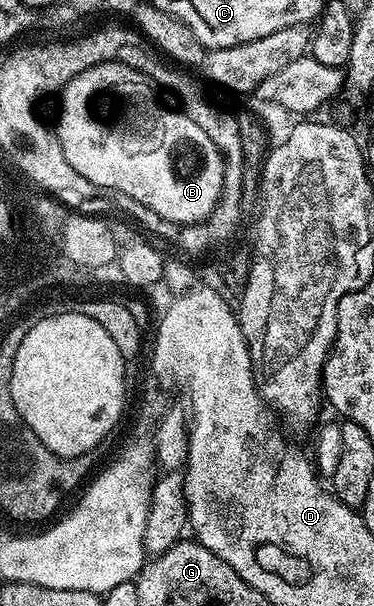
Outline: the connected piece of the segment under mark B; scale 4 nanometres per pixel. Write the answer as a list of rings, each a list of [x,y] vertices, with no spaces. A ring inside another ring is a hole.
[[[107,59],[101,61],[98,65],[93,65],[87,69],[82,69],[74,75],[74,78],[67,83],[61,91],[60,100],[62,100],[62,114],[58,117],[58,125],[56,121],[56,132],[60,143],[64,147],[64,155],[68,159],[68,163],[72,163],[72,167],[76,167],[76,171],[80,171],[80,175],[84,175],[84,179],[88,179],[94,185],[98,185],[103,191],[113,191],[123,193],[124,195],[132,195],[132,199],[136,199],[136,203],[143,210],[151,209],[158,217],[163,217],[163,222],[172,225],[181,225],[183,227],[193,226],[195,223],[201,223],[213,214],[218,201],[221,199],[222,188],[224,187],[224,163],[220,151],[216,147],[216,143],[212,143],[212,139],[208,139],[208,135],[201,130],[188,117],[188,115],[178,107],[169,109],[164,102],[158,98],[159,90],[148,76],[132,67],[122,65],[117,59]]]

